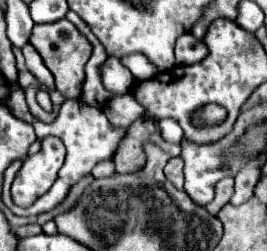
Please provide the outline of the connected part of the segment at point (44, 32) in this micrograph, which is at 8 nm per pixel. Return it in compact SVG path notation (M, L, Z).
M60 19L48 25L34 25L30 43L36 47L36 51L44 59L44 65L52 71L56 79L56 89L64 97L80 97L82 83L84 83L84 65L92 53L92 47L84 39L84 35L80 35L72 23L68 23L66 19Z

